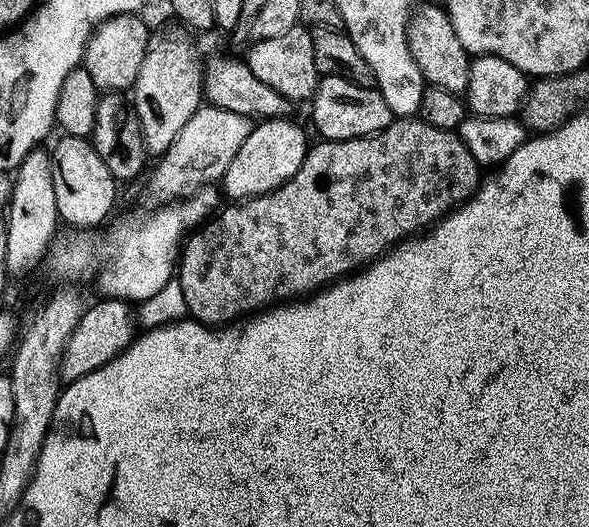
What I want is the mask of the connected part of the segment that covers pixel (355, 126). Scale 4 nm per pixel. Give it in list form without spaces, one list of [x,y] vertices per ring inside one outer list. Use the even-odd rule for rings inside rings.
[[[323,76],[319,79],[318,88],[309,101],[310,116],[314,119],[314,128],[324,140],[351,140],[364,138],[384,130],[391,120],[395,119],[388,102],[377,90],[377,87],[365,88],[339,76]]]

